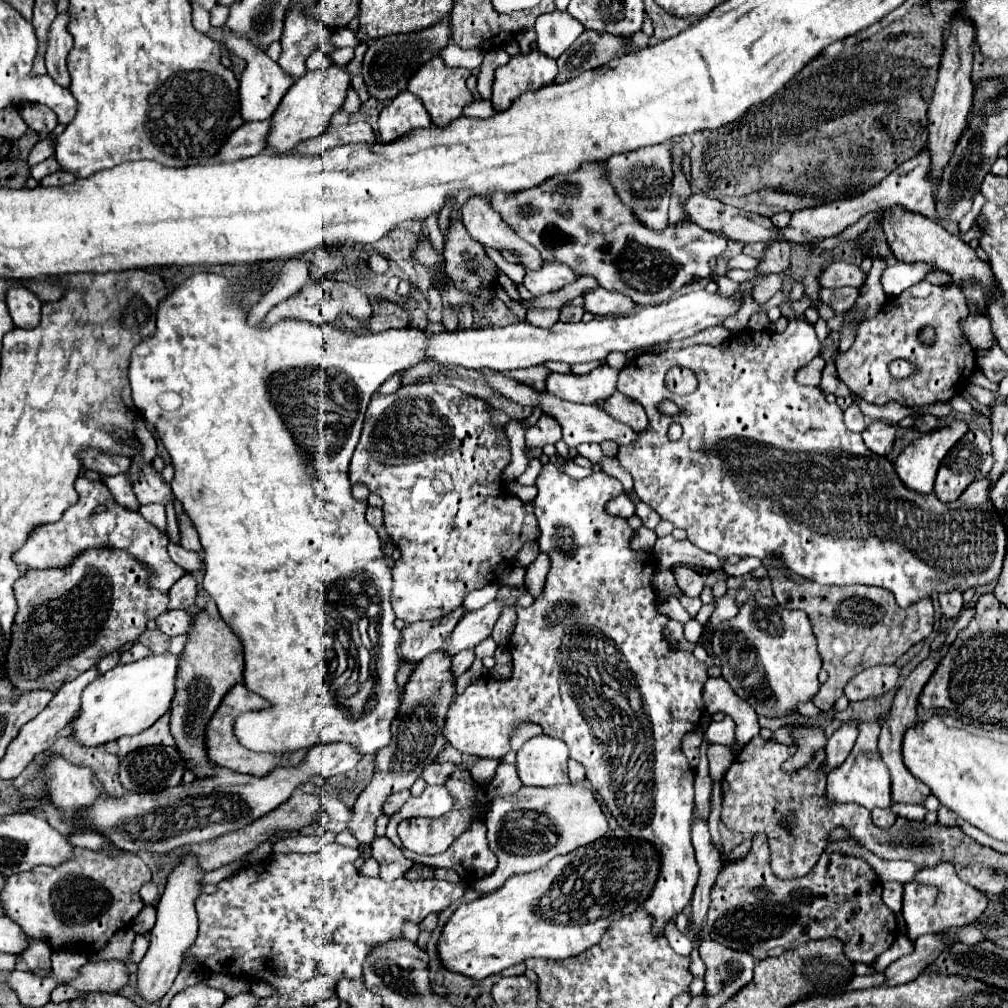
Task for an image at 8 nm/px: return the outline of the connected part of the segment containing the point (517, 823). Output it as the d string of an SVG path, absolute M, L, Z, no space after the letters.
M557 784L547 788L523 786L515 796L503 796L491 802L487 812L489 848L499 858L495 872L483 880L475 880L475 890L493 892L507 878L543 868L551 858L569 854L575 848L601 840L609 830L609 820L597 796L581 784Z

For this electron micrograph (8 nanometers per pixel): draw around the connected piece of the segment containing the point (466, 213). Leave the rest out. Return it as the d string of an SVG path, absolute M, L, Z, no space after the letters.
M487 198L471 200L471 204L465 204L461 212L463 212L461 222L473 240L483 244L485 248L511 252L527 270L543 268L541 254L535 248L531 248L531 244L515 236L515 232L511 232L511 228L507 228L503 220L499 220L499 214L491 208Z

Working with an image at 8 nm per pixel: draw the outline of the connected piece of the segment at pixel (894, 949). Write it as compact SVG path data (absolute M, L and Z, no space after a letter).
M899 934L899 936L895 938L895 944L891 944L891 948L889 948L887 952L883 952L883 956L877 958L877 962L875 962L873 968L875 968L877 972L885 972L885 968L887 968L891 962L895 962L895 960L899 960L901 956L911 954L911 952L913 952L913 942L911 942L907 936Z

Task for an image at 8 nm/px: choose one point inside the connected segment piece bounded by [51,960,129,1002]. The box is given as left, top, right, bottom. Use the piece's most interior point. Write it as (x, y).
(108, 975)

